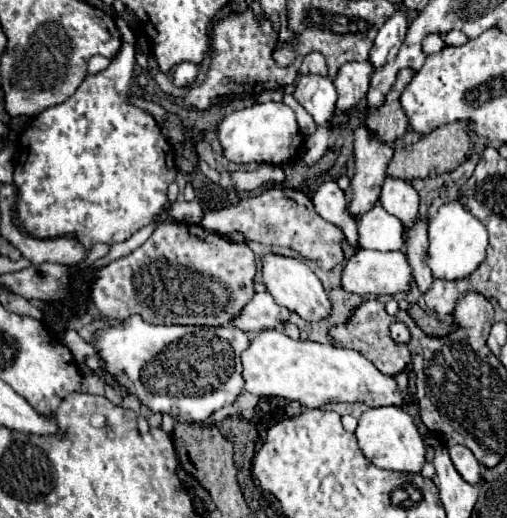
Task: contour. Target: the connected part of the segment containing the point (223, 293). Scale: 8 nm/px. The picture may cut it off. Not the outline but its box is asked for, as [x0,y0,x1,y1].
[90,207,256,327]

